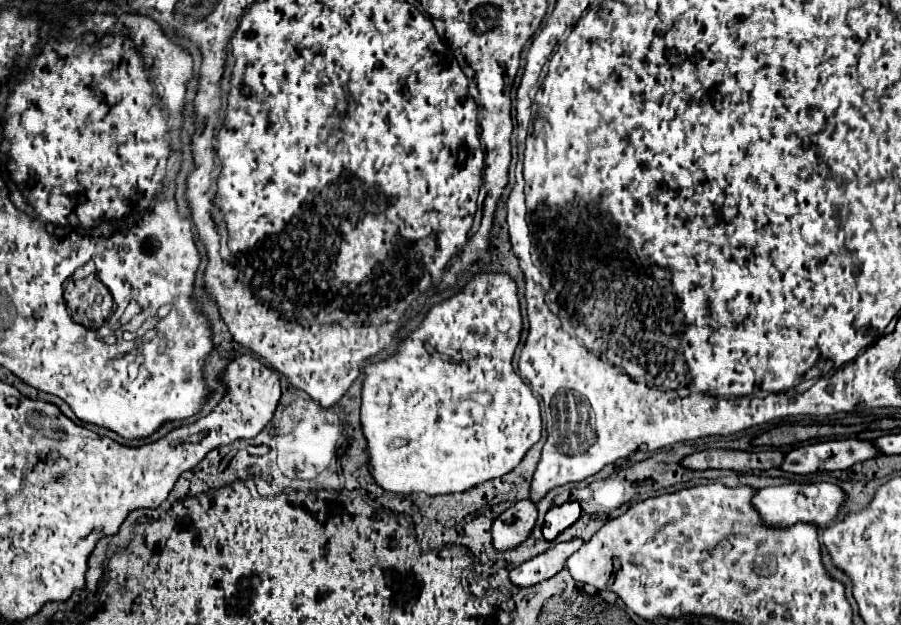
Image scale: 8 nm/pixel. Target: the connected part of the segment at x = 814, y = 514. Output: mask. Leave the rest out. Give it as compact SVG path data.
M817 483L817 489L819 489L817 497L805 497L801 489L803 489L801 485L779 485L779 487L757 489L757 493L751 499L751 505L759 513L759 521L765 527L777 527L777 529L793 527L795 523L813 523L819 527L827 527L831 521L835 521L835 515L841 503L845 501L845 495L837 485Z

